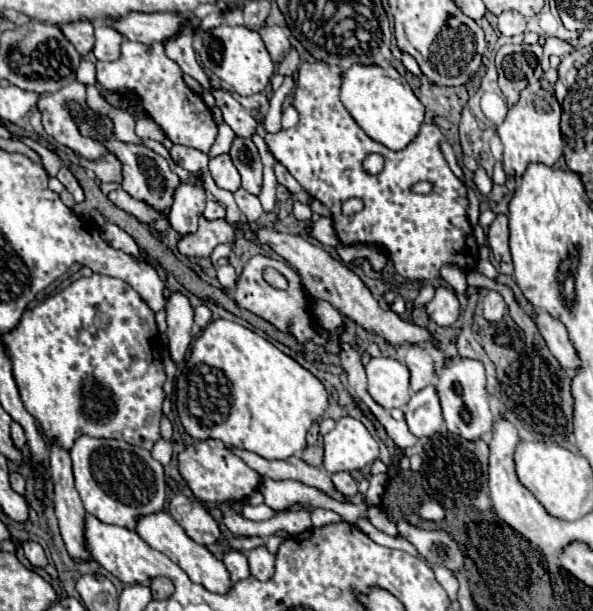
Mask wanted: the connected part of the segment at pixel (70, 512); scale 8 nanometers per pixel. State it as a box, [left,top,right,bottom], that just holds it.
[51,442,91,560]

